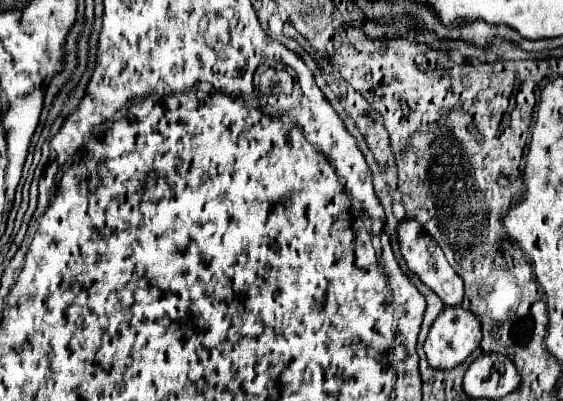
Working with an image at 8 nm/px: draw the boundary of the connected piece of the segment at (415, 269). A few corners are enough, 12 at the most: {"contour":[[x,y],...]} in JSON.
{"contour":[[416,219],[396,227],[412,273],[444,303],[462,303],[464,287],[440,245]]}

